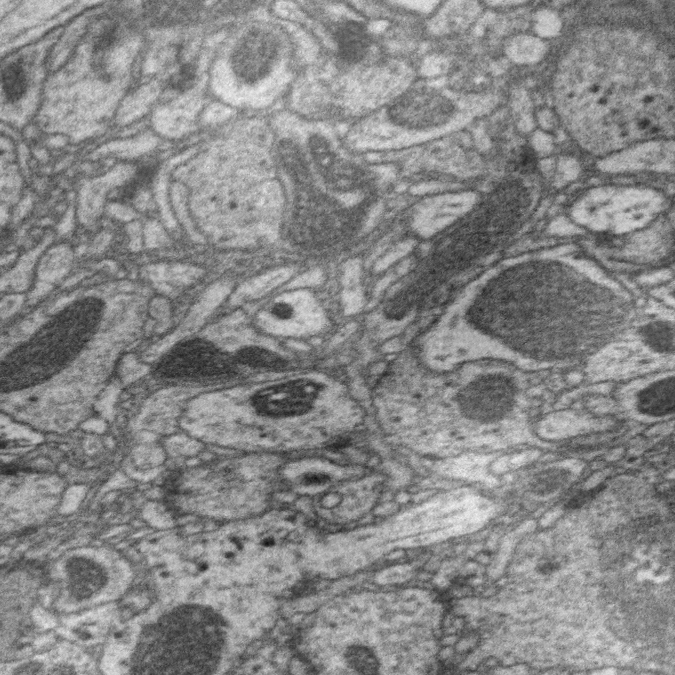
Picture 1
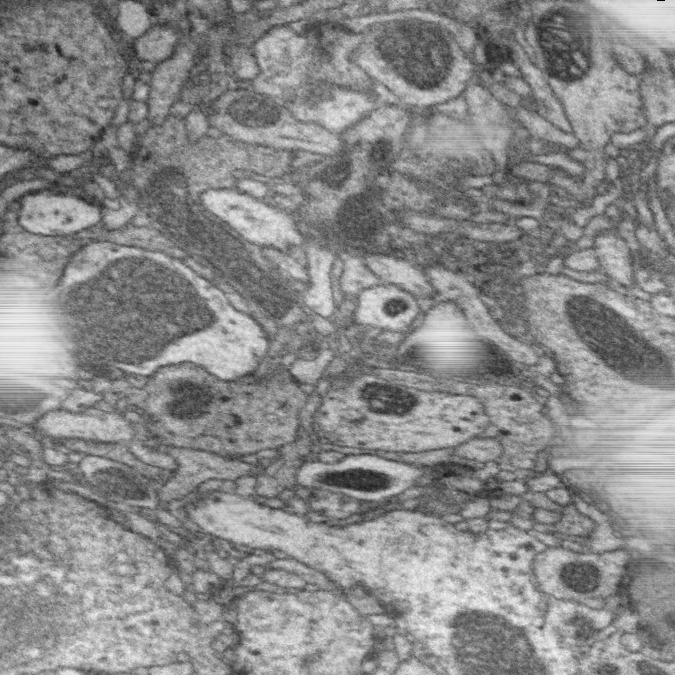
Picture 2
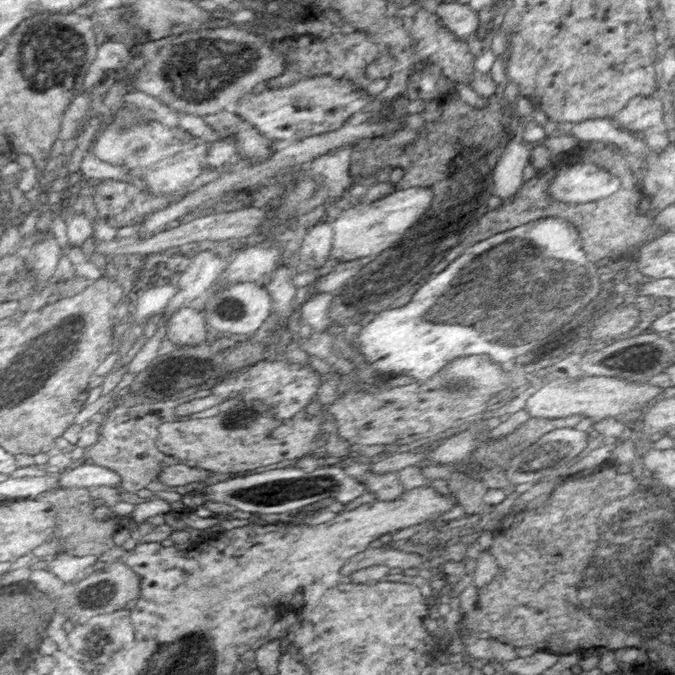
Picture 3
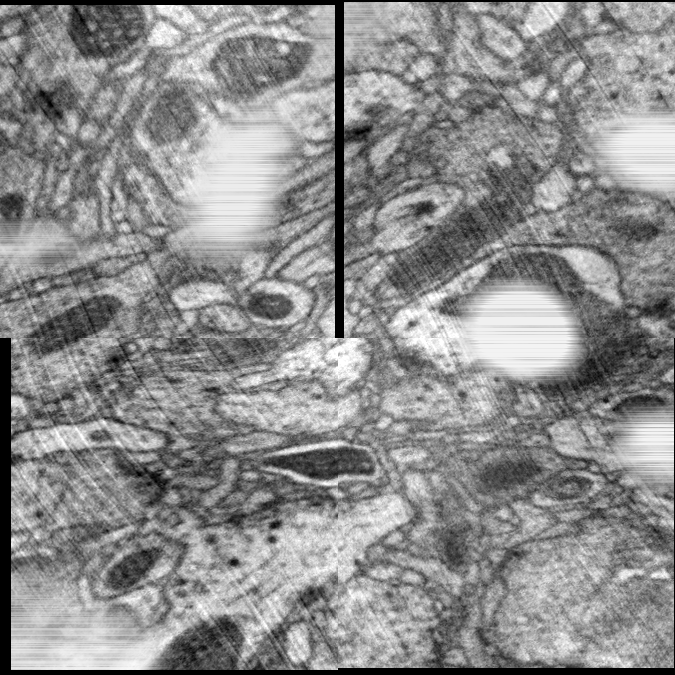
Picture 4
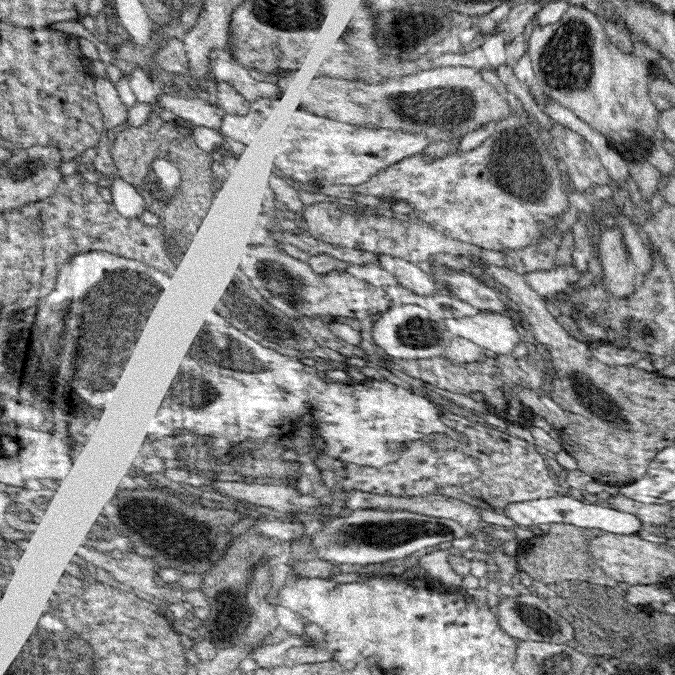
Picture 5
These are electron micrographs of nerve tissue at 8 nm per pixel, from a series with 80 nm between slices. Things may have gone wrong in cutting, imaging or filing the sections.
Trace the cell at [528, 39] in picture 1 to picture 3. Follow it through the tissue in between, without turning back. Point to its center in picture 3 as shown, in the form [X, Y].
[455, 18]

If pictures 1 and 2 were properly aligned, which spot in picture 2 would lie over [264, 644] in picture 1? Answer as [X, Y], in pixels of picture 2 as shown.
[410, 644]

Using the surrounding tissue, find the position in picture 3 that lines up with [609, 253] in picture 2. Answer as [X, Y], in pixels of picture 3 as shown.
[41, 272]

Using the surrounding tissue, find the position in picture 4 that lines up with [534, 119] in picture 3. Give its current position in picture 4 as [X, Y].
[586, 158]

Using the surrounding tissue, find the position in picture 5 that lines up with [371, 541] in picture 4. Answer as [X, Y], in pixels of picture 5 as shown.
[316, 623]

